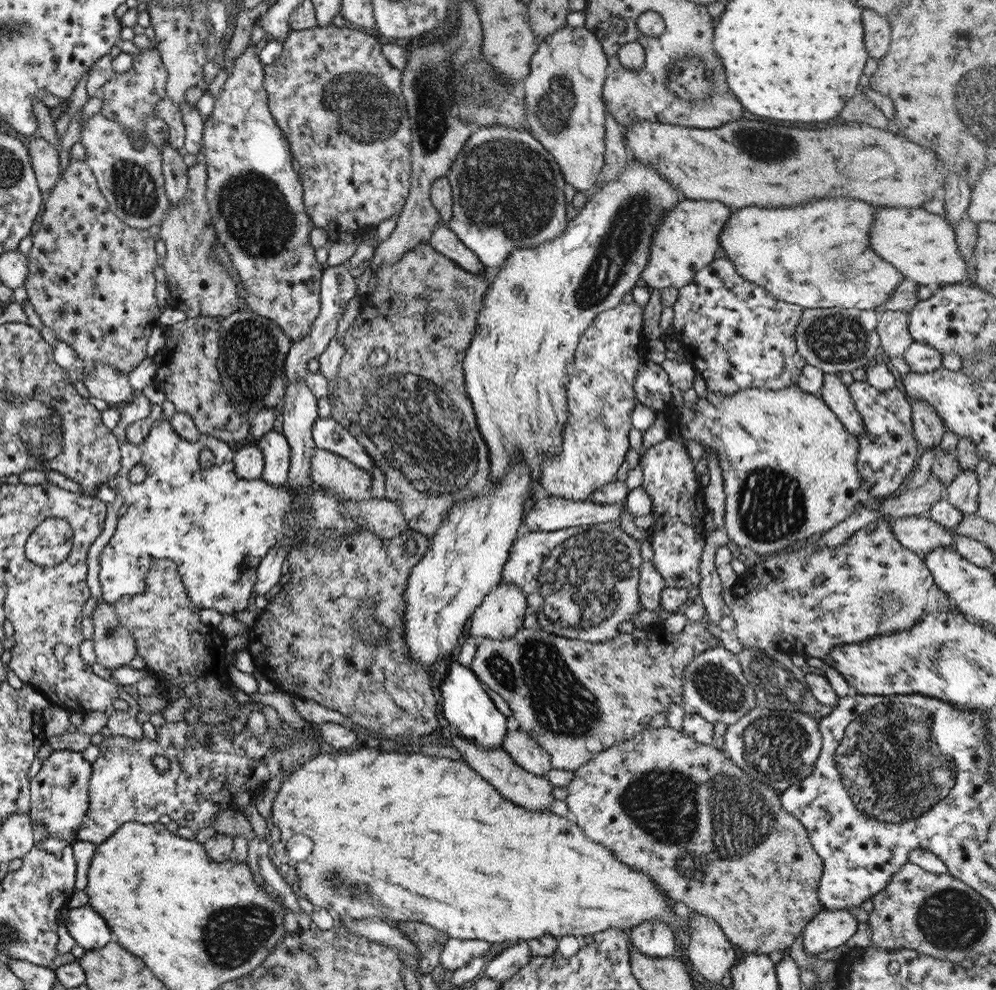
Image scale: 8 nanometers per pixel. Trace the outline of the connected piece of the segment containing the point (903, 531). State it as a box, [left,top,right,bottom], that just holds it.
[890,515,954,556]

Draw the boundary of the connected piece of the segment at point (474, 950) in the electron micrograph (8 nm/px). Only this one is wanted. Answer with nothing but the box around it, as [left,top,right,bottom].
[438,937,490,972]

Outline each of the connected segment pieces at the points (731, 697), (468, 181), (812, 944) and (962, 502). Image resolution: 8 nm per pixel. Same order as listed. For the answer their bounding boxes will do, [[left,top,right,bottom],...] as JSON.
[[682,645,758,726],[445,124,568,271],[802,908,857,955],[945,468,978,514]]

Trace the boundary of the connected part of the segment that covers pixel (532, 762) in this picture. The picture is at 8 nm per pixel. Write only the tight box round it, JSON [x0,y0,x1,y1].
[501,730,551,777]

